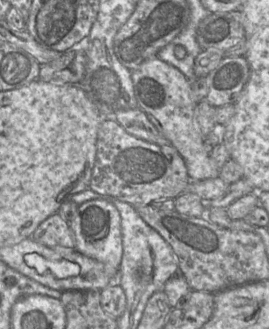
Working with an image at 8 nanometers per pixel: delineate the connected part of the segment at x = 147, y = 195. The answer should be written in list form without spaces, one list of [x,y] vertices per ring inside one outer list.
[[[102,117],[88,189],[139,206],[158,199],[175,199],[185,192],[190,181],[184,159],[173,145],[160,146],[139,139],[127,133],[114,117]]]

